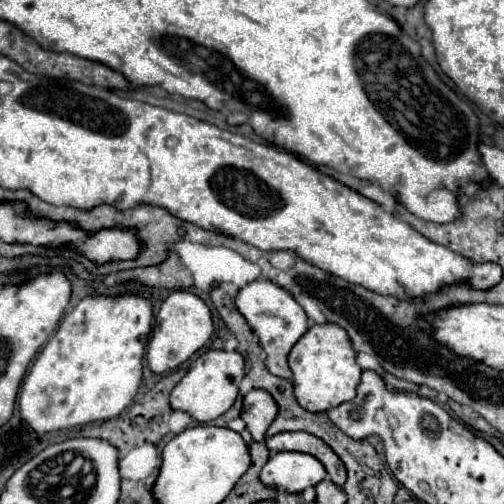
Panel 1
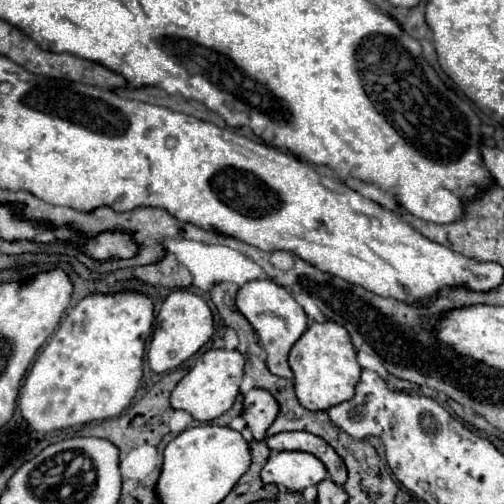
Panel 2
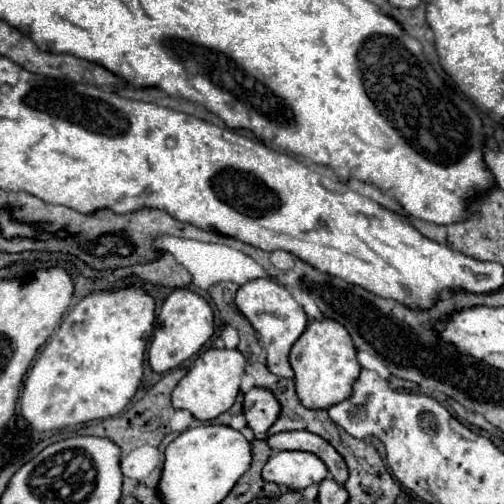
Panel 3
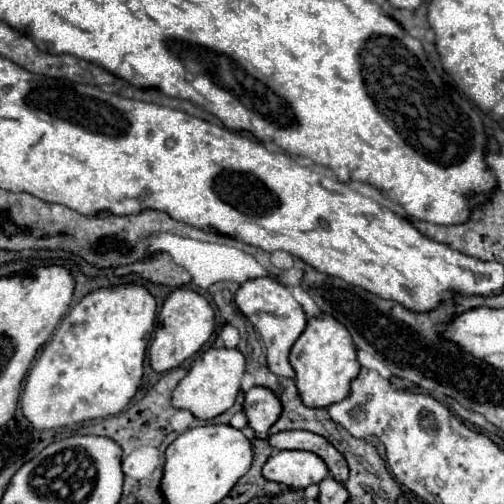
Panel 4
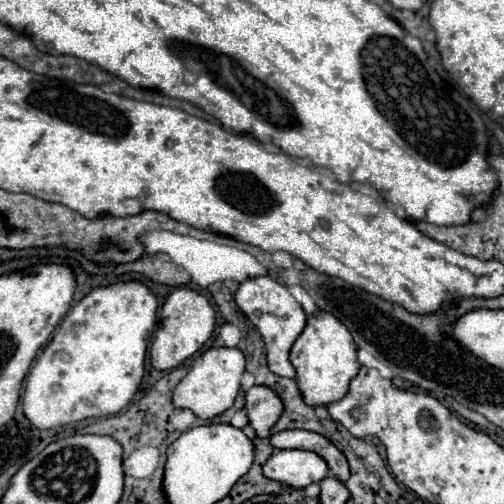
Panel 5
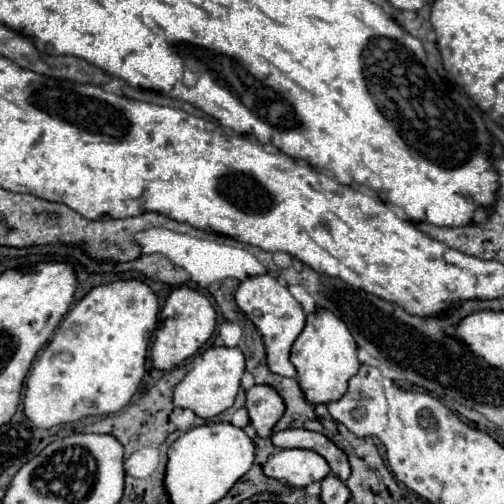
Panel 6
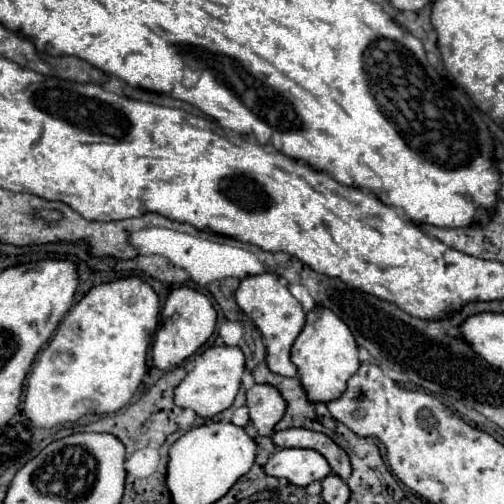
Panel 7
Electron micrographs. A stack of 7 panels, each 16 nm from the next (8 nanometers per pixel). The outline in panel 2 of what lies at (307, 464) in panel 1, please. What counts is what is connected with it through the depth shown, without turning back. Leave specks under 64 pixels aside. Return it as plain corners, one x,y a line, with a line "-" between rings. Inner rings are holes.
274,452
262,468
262,480
266,484
284,486
290,492
302,492
326,476
328,470
324,464
308,452

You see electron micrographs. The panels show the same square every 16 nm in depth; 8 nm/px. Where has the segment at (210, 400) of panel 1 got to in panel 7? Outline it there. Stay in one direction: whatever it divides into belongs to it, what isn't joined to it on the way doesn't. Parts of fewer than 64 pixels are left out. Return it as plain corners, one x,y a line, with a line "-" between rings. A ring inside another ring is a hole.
210,346
194,358
194,370
176,388
176,404
180,408
192,408
202,418
212,418
222,410
230,408
238,390
240,378
244,372
244,354
238,346

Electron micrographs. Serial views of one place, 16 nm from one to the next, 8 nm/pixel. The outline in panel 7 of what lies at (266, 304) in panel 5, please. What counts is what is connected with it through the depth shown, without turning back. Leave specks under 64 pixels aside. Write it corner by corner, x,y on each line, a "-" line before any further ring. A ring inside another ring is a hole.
274,272
246,276
236,290
236,302
246,312
246,316
250,316
254,320
254,324
260,328
260,332
264,336
266,352
268,352
268,356
266,356
268,368
282,376
296,376
298,370
290,360
290,348
292,348
296,336
300,334
300,330
304,328
306,314
304,314
300,302
290,294
288,286

